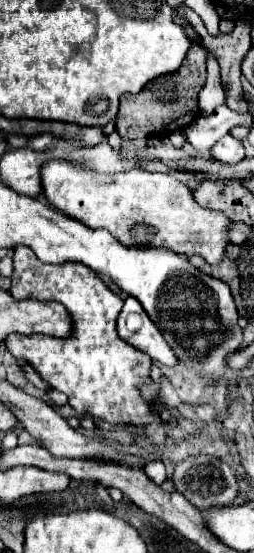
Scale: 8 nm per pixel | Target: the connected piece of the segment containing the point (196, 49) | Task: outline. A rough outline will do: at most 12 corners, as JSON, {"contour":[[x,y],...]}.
{"contour":[[205,50],[121,96],[119,136],[185,130],[199,116]]}

